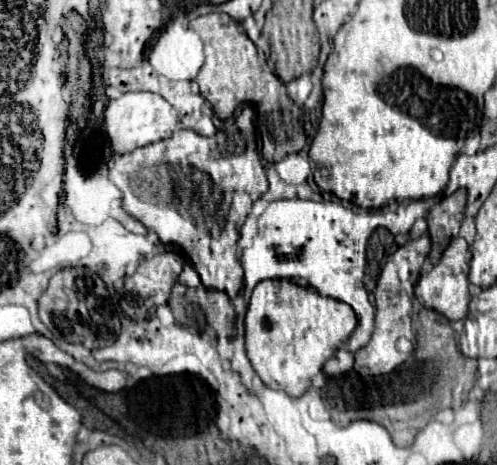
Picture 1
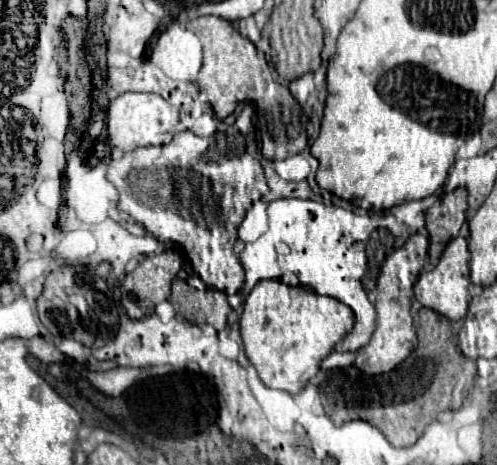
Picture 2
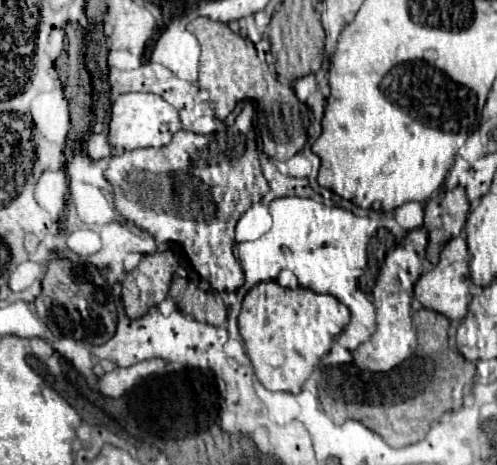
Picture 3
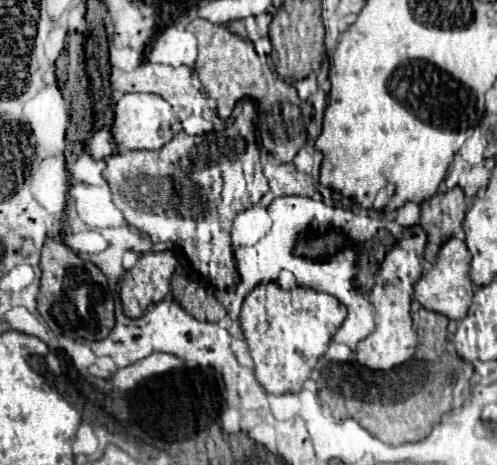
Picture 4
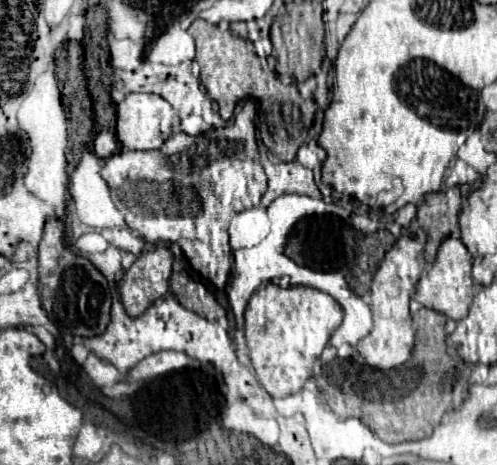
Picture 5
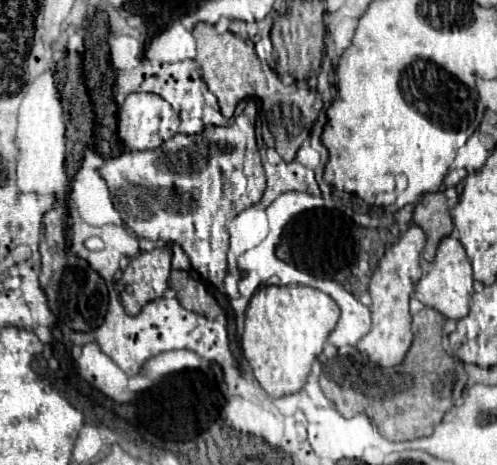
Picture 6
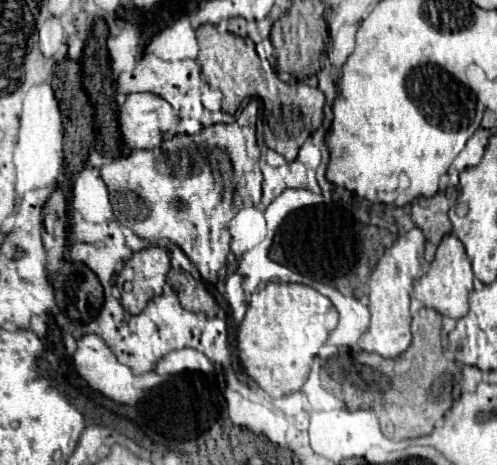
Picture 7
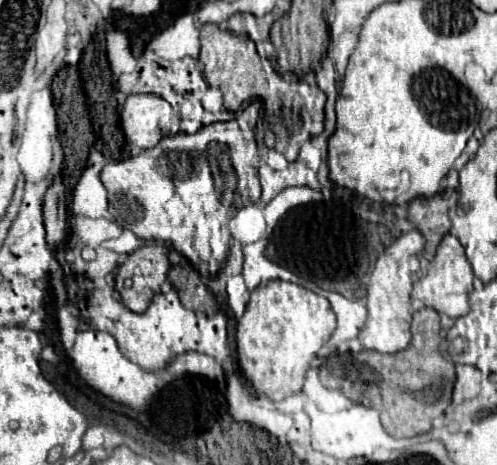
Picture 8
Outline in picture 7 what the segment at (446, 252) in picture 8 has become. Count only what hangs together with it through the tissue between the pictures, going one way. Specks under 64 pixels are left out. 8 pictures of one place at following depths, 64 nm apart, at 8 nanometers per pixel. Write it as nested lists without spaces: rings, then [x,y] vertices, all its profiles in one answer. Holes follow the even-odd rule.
[[[446,234],[436,250],[436,258],[430,264],[430,270],[416,280],[414,298],[418,298],[420,302],[424,302],[424,306],[434,308],[444,316],[458,320],[460,316],[468,314],[468,296],[472,292],[472,280],[474,280],[474,272],[466,256],[464,244],[454,234]]]

